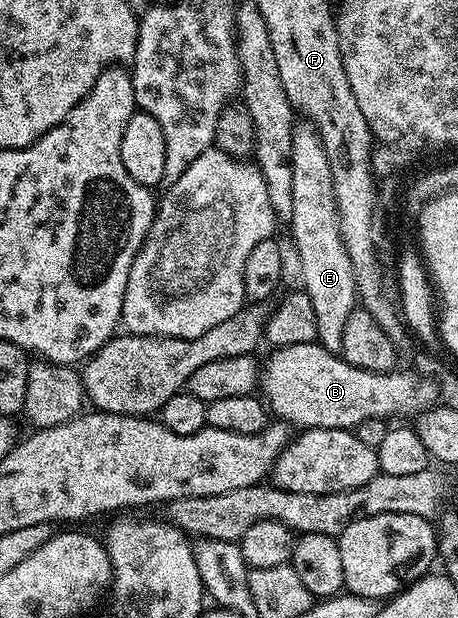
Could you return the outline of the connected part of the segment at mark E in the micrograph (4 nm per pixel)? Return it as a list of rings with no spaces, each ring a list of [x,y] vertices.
[[[306,120],[296,121],[293,128],[291,163],[293,164],[293,212],[289,225],[291,225],[291,242],[295,245],[296,252],[299,253],[299,274],[303,277],[301,288],[313,304],[319,345],[325,347],[329,352],[339,354],[341,336],[345,324],[349,321],[349,312],[353,312],[357,308],[355,277],[353,276],[353,264],[349,260],[349,252],[345,252],[345,244],[341,240],[337,204],[333,196],[333,172],[329,172],[329,156],[325,156],[321,136],[315,131],[313,123]]]

